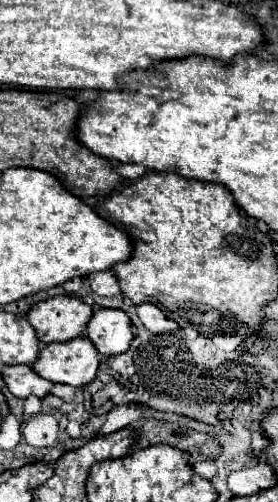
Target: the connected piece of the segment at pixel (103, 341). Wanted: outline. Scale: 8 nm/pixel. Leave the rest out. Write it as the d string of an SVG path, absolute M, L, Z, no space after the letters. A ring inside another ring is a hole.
M100 308L94 312L94 316L88 322L86 336L104 356L126 352L130 348L130 342L134 340L132 322L128 314L124 310L110 308Z

